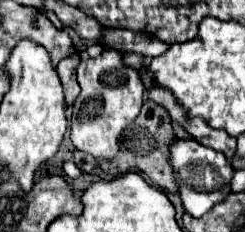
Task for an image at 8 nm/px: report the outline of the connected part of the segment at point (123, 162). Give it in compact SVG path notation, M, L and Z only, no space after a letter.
M146 100L138 118L126 128L124 132L124 138L122 138L122 148L118 152L116 158L112 160L96 160L80 150L74 152L74 162L76 166L80 166L86 174L96 174L100 178L106 178L106 174L124 174L124 172L130 172L130 170L136 170L136 172L142 172L146 174L156 186L160 188L166 188L166 192L172 192L176 196L180 196L178 192L178 184L176 184L176 178L174 178L174 172L172 172L172 164L170 164L170 156L168 156L168 150L170 150L170 144L178 140L176 134L174 134L174 126L172 126L172 120L170 120L170 114L166 112L166 108L162 108L160 104L154 104L154 100Z

